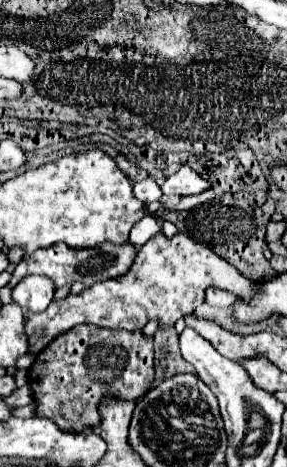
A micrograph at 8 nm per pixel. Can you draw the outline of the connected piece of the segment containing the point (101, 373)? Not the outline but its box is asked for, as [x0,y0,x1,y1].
[27,325,153,431]

